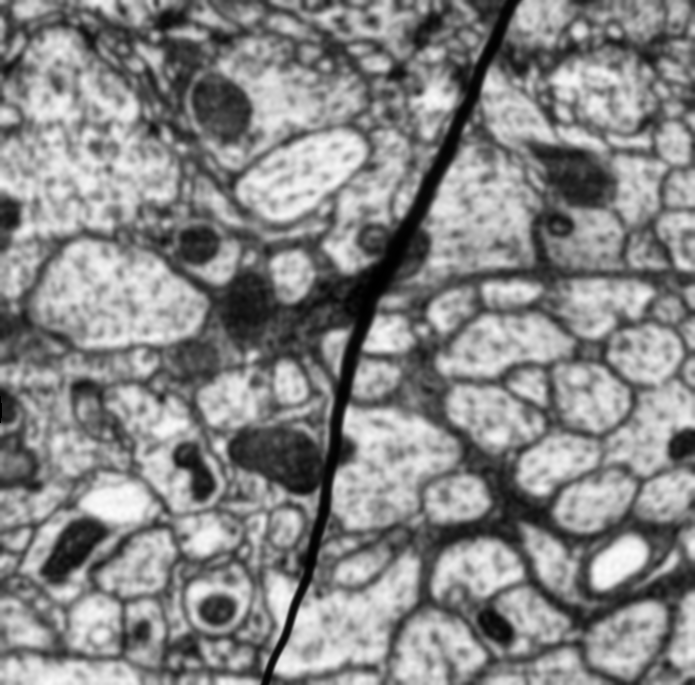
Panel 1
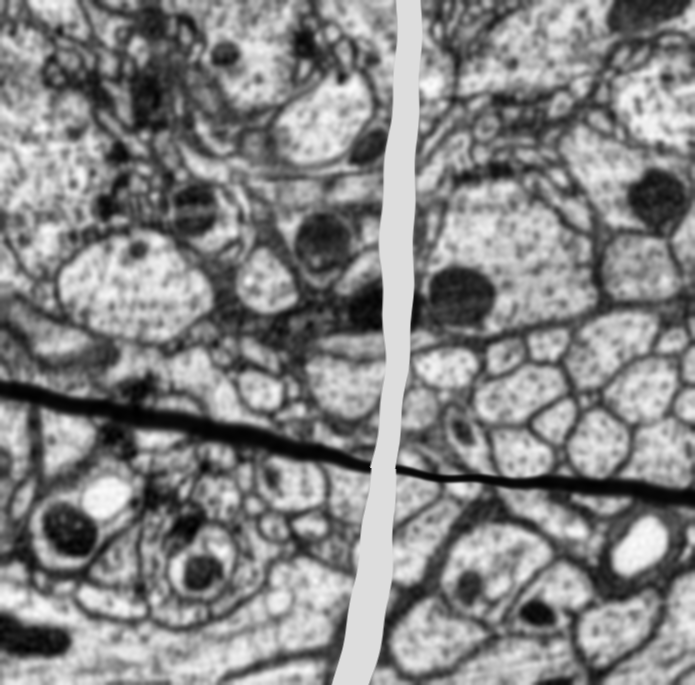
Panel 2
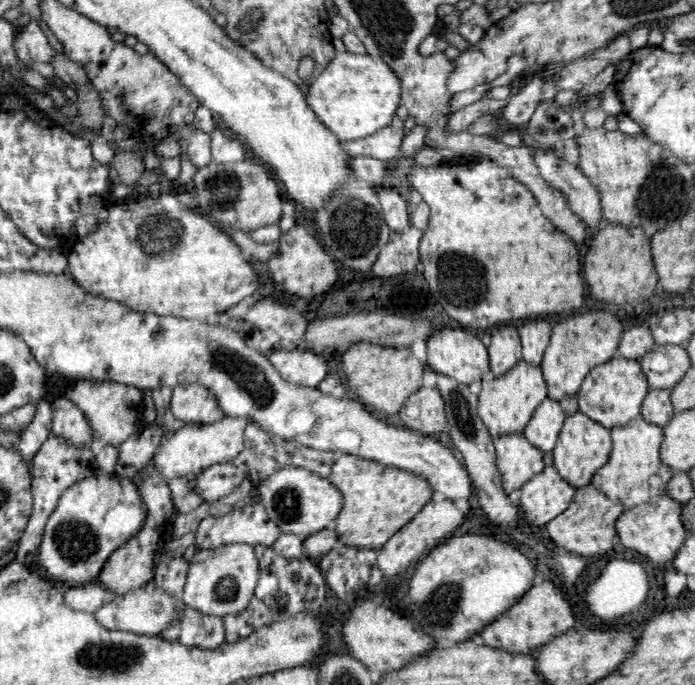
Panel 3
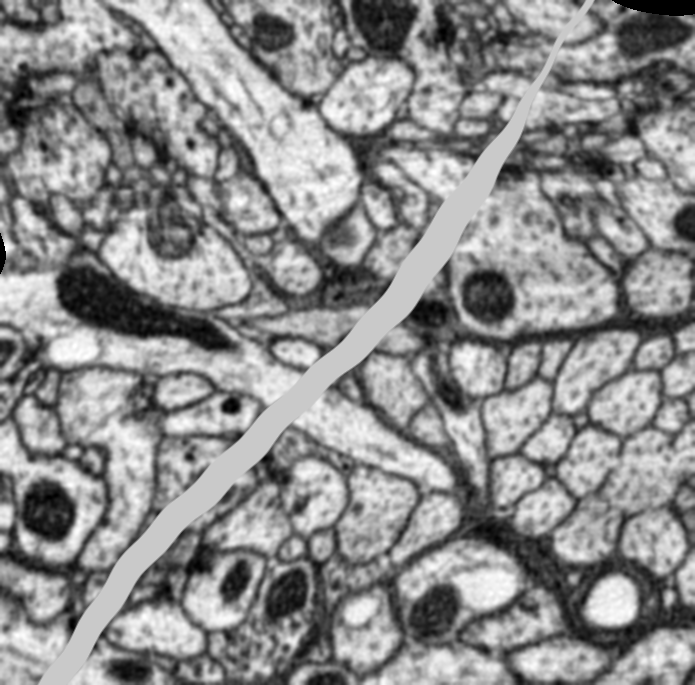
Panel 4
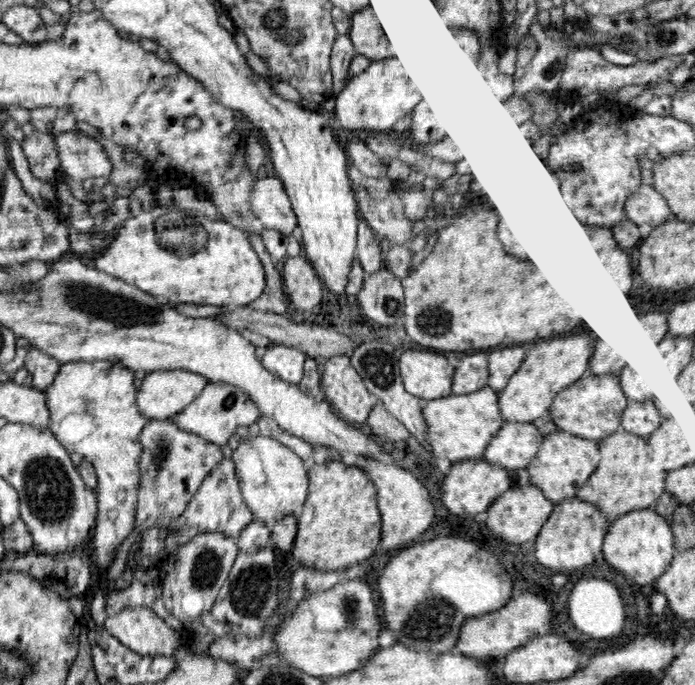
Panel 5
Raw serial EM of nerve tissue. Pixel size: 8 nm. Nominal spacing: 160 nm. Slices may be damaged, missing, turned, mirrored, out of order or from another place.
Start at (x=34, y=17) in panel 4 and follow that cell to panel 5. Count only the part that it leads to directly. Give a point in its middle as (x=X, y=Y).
(x=26, y=21)

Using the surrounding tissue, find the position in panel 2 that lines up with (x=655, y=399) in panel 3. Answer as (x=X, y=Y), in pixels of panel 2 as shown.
(x=683, y=405)

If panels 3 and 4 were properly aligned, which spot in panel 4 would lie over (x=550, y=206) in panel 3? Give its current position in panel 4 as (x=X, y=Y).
(x=571, y=222)

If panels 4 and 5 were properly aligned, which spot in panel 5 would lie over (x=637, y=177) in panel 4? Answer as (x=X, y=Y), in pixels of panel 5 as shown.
(x=646, y=139)

